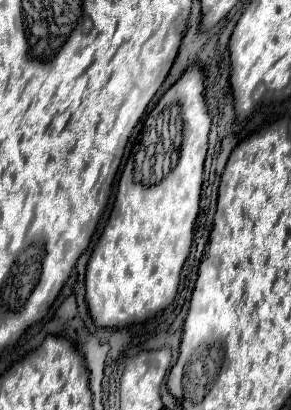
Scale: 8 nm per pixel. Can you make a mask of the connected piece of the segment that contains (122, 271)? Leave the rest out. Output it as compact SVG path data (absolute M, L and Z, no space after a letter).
M189 67L181 79L175 83L177 103L181 105L181 119L183 119L183 143L181 143L181 157L173 173L169 173L161 183L153 187L143 185L129 185L125 193L117 193L115 205L105 225L87 265L87 305L95 325L99 327L127 327L133 323L143 323L169 307L177 295L179 275L183 263L189 255L191 241L193 241L193 225L199 213L199 197L201 197L201 183L203 183L203 161L207 153L207 137L211 127L211 117L207 113L205 97L205 77L199 67Z

